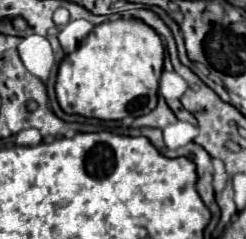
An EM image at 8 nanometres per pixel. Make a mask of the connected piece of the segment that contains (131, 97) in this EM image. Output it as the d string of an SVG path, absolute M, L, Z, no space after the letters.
M118 17L96 25L80 47L66 55L58 69L56 97L68 115L102 121L142 117L156 107L164 47L158 33L140 19Z

